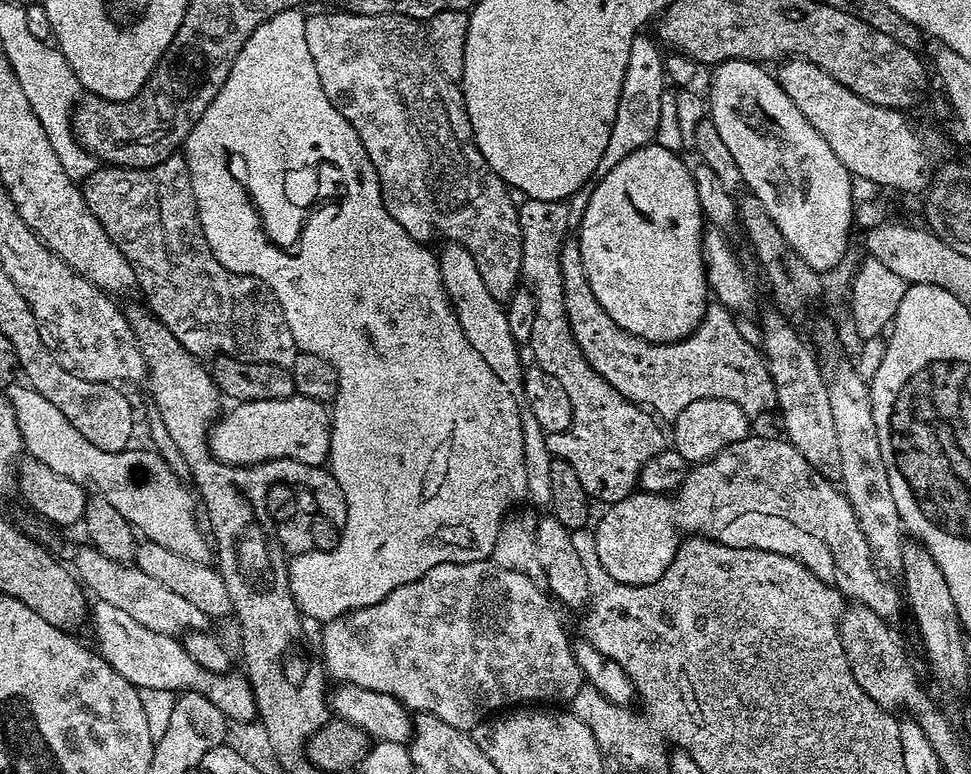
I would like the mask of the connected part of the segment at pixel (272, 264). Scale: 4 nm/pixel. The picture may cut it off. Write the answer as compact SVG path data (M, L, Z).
M300 8L275 12L266 22L262 22L262 26L258 26L258 30L254 30L254 34L250 34L246 46L242 46L242 50L238 54L222 90L218 90L214 102L210 102L210 106L206 106L202 118L192 127L190 134L184 139L182 155L190 174L190 182L196 199L196 213L200 219L202 234L206 238L214 258L218 258L218 262L234 274L253 276L262 281L276 295L276 301L282 306L286 326L290 326L290 334L294 334L297 349L306 354L318 354L318 358L326 358L326 362L330 362L330 366L334 366L334 370L338 370L338 394L330 408L332 437L330 438L326 464L327 467L332 467L331 479L338 481L342 486L342 491L346 494L346 514L348 517L346 518L346 526L340 533L340 541L336 549L339 552L360 552L360 568L368 568L368 572L372 572L372 576L400 576L404 572L410 572L413 578L418 579L422 578L422 574L426 570L434 570L434 566L465 564L475 560L487 560L491 557L494 542L498 538L498 530L504 524L509 513L519 505L516 503L520 499L523 501L526 496L524 438L522 436L522 422L520 421L521 405L518 403L517 397L512 396L510 390L506 390L506 386L502 386L502 382L498 382L498 374L494 374L494 370L490 370L490 366L486 366L486 362L482 362L478 350L474 350L474 346L470 346L466 334L462 334L462 326L458 322L456 312L453 310L444 289L437 253L431 252L428 249L431 247L425 246L421 241L410 238L410 234L406 234L406 230L402 230L402 226L398 226L398 222L394 222L394 218L390 218L380 193L380 183L378 182L378 174L374 170L374 162L370 162L354 126L350 126L350 122L346 122L346 118L342 118L342 114L338 114L338 110L332 105L330 98L326 98L326 90L322 90L322 82L318 82L318 70L314 66L314 58L310 58L310 49L306 47L306 26L304 25L306 16L305 13L302 13Z

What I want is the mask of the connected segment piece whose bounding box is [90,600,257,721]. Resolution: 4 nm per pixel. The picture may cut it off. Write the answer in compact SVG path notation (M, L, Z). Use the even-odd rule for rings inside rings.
M96 600L91 605L91 624L92 632L96 635L95 651L104 657L107 664L114 666L114 670L118 670L118 674L122 674L126 682L136 688L149 688L152 692L172 692L171 694L200 692L210 698L210 702L214 702L214 706L218 706L218 710L222 710L222 714L229 720L257 719L256 700L248 677L239 671L211 672L198 666L198 662L194 662L190 654L186 654L183 643L177 637L146 630L142 622L134 622L130 614L118 610L118 606L110 606L110 602Z

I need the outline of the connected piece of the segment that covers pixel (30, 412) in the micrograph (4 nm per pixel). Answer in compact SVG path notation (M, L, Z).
M26 382L12 384L6 389L6 395L14 406L18 430L24 438L24 447L31 459L45 464L47 468L54 470L54 474L62 474L62 478L70 478L81 486L88 486L92 476L97 476L104 483L98 488L99 495L105 496L110 506L121 510L133 508L148 523L141 528L139 525L138 528L139 535L145 541L166 546L166 550L182 554L191 560L209 559L209 537L202 524L200 529L200 524L196 521L197 501L189 485L184 485L172 473L171 466L158 453L147 452L144 448L136 448L137 446L122 452L98 450L94 442L86 442L86 438L82 438L82 434L78 434L78 430L70 426L70 418L66 418L62 410L57 410L51 402L46 402L46 398L42 398L42 394L38 394Z

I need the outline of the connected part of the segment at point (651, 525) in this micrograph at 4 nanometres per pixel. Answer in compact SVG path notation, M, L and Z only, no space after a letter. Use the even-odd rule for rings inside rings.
M749 435L747 440L726 446L726 450L714 454L714 458L689 467L688 477L674 494L636 490L625 500L607 505L603 509L604 517L594 527L598 562L602 562L606 574L630 586L653 584L664 577L685 538L702 536L722 546L757 548L794 558L799 564L805 564L819 580L838 589L845 601L861 604L884 620L895 621L900 608L902 612L901 593L872 559L866 536L862 534L858 518L854 518L854 510L843 491L833 481L818 474L788 439L779 439Z

